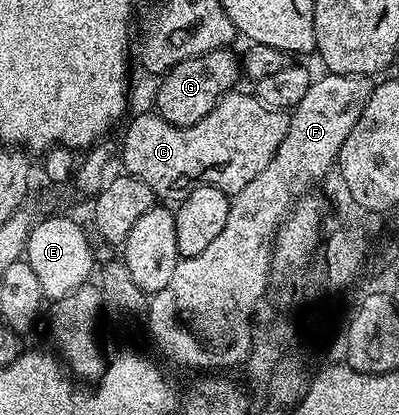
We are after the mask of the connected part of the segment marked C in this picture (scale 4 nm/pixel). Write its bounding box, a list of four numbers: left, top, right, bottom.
[120,93,288,204]

